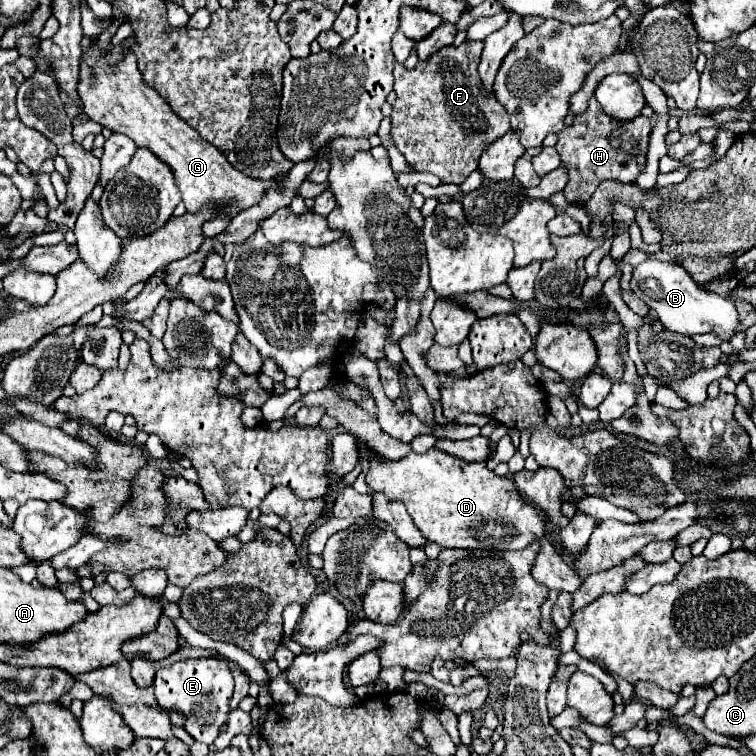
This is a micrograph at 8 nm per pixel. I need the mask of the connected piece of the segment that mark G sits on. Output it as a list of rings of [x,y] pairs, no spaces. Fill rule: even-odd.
[[[95,40],[95,46],[81,60],[79,78],[81,80],[77,88],[79,96],[83,98],[81,102],[85,114],[103,128],[121,132],[129,136],[139,148],[149,148],[155,156],[159,156],[173,170],[189,214],[199,212],[203,204],[217,204],[221,218],[233,218],[245,206],[257,204],[269,188],[281,188],[275,180],[251,178],[233,168],[213,144],[203,140],[169,108],[169,104],[155,90],[143,84],[141,72],[137,70],[137,60],[131,52],[125,52],[125,58],[115,68],[111,68],[103,58],[99,58]],[[91,68],[95,70],[95,78],[91,78]]]

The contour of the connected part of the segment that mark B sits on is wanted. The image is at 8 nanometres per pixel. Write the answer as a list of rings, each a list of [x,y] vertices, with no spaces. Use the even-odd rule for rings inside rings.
[[[645,260],[633,270],[631,290],[635,296],[639,296],[651,310],[657,312],[661,324],[665,330],[683,334],[683,336],[695,336],[699,330],[703,332],[715,332],[721,342],[731,340],[737,334],[739,326],[739,312],[731,298],[721,296],[717,292],[703,290],[691,274],[675,264],[675,262],[659,262],[659,260]]]

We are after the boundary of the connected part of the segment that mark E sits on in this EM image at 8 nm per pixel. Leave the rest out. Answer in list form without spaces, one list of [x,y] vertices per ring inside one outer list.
[[[189,658],[179,660],[171,666],[157,670],[155,680],[155,696],[159,706],[173,708],[185,714],[185,730],[197,740],[207,746],[219,736],[219,728],[227,722],[229,700],[233,694],[233,678],[227,668],[227,662],[217,658]]]

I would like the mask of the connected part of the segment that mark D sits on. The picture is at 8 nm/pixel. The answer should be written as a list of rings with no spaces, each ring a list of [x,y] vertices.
[[[431,448],[427,450],[425,454],[417,454],[417,452],[409,452],[405,458],[401,460],[391,460],[391,458],[385,458],[381,454],[375,454],[375,452],[369,452],[367,454],[367,462],[369,462],[369,474],[367,474],[367,486],[373,490],[373,492],[383,492],[389,500],[399,500],[405,504],[407,512],[413,516],[413,522],[415,526],[423,532],[423,536],[429,540],[429,542],[435,542],[439,544],[441,548],[481,548],[481,550],[521,550],[525,546],[529,546],[537,536],[543,536],[545,532],[545,518],[543,518],[543,512],[537,510],[535,506],[527,504],[521,500],[513,480],[509,476],[497,476],[493,470],[487,468],[485,462],[479,462],[479,464],[471,464],[471,462],[465,462],[465,460],[459,460],[455,456],[447,456],[447,452],[437,452],[437,448]]]

